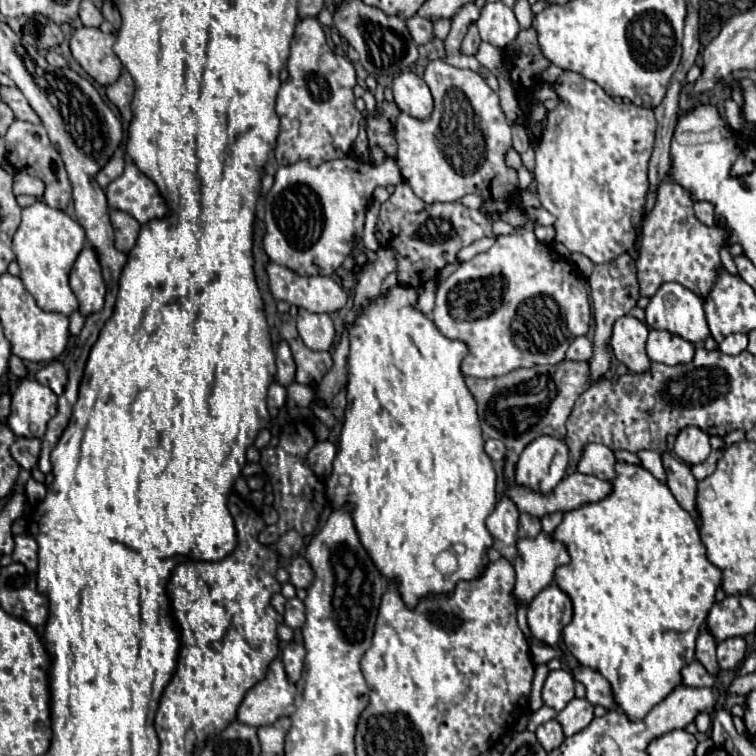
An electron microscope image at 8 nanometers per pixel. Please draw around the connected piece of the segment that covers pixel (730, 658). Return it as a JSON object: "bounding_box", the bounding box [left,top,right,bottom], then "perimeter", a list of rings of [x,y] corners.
{"bounding_box":[718,638,746,668],"perimeter":[[[728,638],[718,642],[718,662],[720,668],[738,668],[746,654],[746,642],[744,638]]]}

